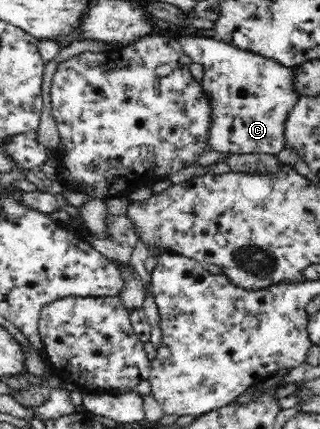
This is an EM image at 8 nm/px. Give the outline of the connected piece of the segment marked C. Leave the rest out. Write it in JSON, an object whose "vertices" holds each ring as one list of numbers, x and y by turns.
{"vertices":[[182,36,178,40,181,52,185,52,193,63,201,64,205,73,200,81,209,101,208,133,204,143,209,149,221,151,225,154,266,153,277,154,286,146,286,123,298,99,301,97,295,88,295,68,287,67,278,60,267,59,266,56,257,55,255,52,245,51,235,47,234,44,225,43,223,40,202,36]]}

